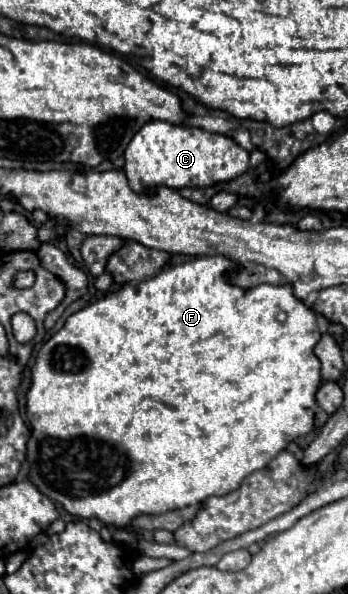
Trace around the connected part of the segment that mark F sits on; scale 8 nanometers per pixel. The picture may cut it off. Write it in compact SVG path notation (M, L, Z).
M199 256L195 260L167 266L156 276L139 284L125 284L115 292L105 294L97 302L81 308L65 320L65 326L53 334L37 352L31 366L31 386L27 390L27 418L31 420L31 436L27 442L29 480L51 502L63 506L65 512L77 518L97 518L111 528L113 540L121 546L135 548L135 532L127 532L123 524L131 524L141 514L165 514L191 504L199 504L209 496L223 496L239 488L241 480L255 470L265 468L291 440L307 434L313 428L315 392L321 382L321 364L313 354L321 332L317 316L311 308L293 296L291 284L273 286L259 284L255 288L239 288L229 282L229 272L235 268L225 256Z

